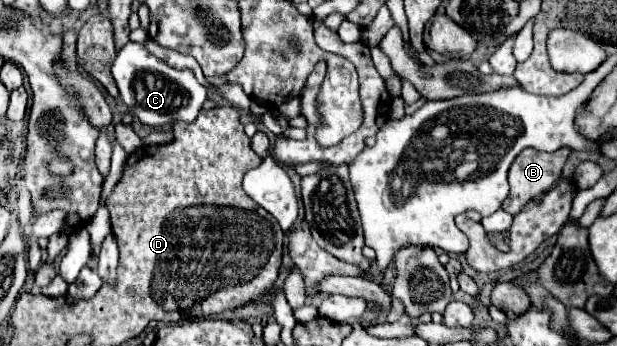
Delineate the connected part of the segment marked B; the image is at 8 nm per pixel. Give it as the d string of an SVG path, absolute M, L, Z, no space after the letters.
M561 147L553 153L537 149L521 151L509 169L511 191L501 207L517 215L533 197L549 191L561 179L563 165L570 153L571 147Z

